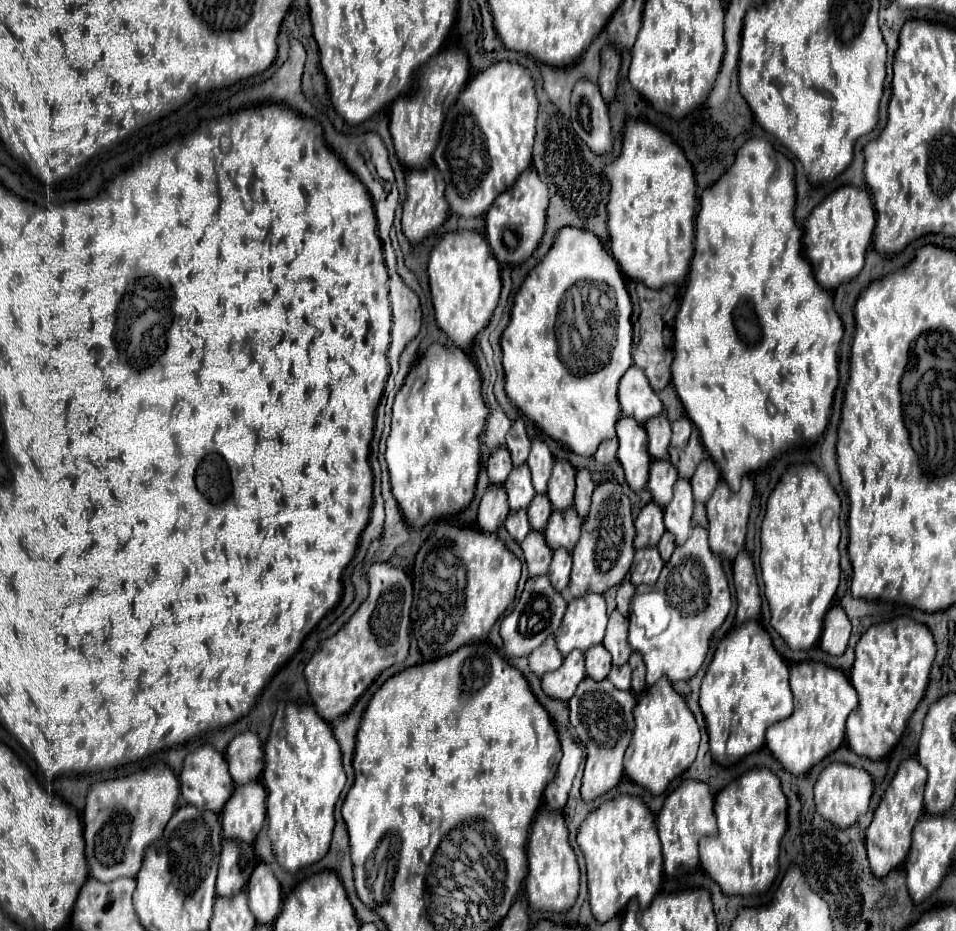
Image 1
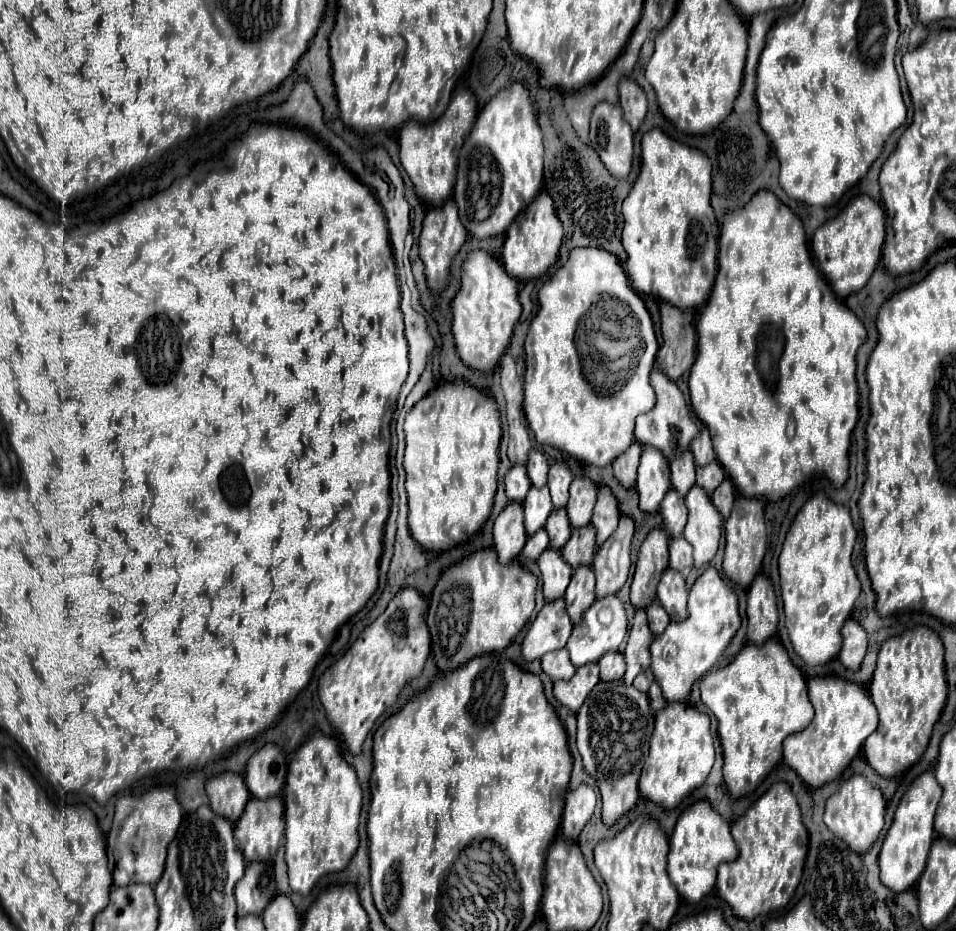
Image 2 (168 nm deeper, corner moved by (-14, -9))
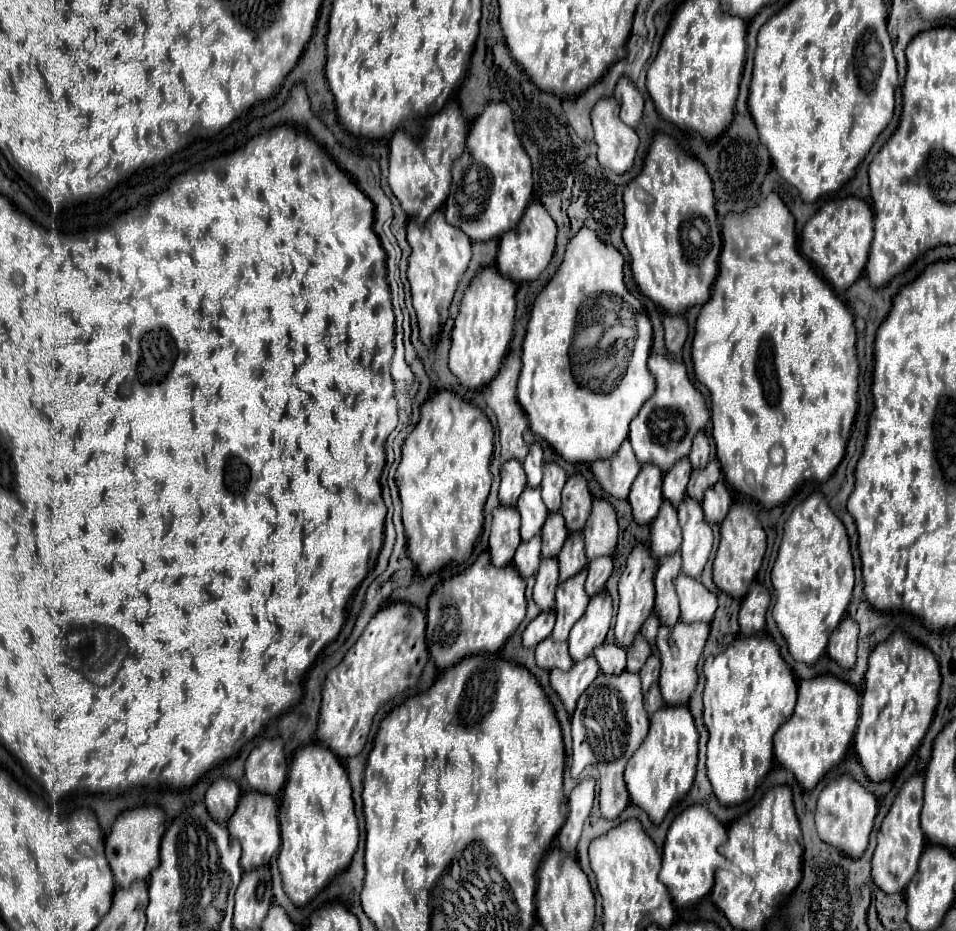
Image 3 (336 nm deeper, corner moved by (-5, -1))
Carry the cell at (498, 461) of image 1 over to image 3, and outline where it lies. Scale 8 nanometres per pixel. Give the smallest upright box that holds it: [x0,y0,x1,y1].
[500,460,526,506]

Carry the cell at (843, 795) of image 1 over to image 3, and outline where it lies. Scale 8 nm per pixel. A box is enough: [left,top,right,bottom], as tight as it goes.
[816,774,876,858]

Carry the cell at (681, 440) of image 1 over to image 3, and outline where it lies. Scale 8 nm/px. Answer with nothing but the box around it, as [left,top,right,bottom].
[690,432,712,470]

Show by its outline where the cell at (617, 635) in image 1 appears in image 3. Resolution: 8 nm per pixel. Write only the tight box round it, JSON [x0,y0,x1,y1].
[626,636,652,672]

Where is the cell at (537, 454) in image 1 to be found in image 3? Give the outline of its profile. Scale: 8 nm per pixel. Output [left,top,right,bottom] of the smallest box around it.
[542,462,566,512]

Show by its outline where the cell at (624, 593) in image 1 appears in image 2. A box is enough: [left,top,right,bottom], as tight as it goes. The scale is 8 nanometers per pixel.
[645,600,669,634]

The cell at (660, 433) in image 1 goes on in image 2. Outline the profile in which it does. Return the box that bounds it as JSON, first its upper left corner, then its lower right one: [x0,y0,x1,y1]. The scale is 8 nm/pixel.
[669,450,695,496]

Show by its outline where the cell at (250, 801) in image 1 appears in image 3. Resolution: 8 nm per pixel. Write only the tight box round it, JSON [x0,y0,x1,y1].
[228,792,280,870]

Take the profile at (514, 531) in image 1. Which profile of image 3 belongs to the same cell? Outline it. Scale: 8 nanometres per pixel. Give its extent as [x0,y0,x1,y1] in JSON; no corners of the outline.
[514,536,540,578]

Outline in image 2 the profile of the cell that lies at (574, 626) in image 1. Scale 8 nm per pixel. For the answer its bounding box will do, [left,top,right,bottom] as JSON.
[567,596,629,668]

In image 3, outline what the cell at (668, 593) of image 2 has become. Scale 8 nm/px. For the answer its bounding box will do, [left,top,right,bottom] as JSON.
[676,574,718,624]

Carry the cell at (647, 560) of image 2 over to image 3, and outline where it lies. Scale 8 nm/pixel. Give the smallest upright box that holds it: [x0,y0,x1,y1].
[616,546,656,648]

